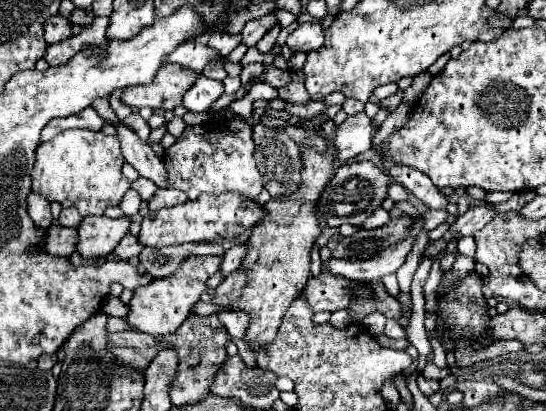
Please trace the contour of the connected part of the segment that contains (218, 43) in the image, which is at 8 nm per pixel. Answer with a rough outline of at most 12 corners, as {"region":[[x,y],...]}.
{"region":[[210,34],[208,46],[228,56],[242,42],[240,34]]}

